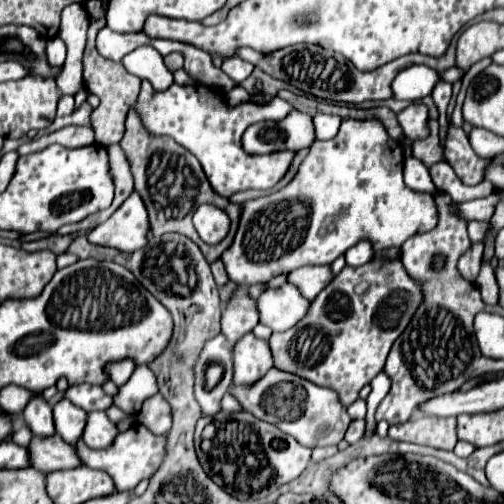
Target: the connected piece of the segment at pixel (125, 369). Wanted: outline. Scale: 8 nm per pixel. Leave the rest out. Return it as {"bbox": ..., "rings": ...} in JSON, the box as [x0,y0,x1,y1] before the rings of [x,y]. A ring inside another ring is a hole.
{"bbox":[108,360,136,386],"rings":[[[116,360],[114,364],[108,364],[110,380],[112,380],[116,386],[122,386],[122,384],[130,378],[134,366],[136,366],[134,360]]]}

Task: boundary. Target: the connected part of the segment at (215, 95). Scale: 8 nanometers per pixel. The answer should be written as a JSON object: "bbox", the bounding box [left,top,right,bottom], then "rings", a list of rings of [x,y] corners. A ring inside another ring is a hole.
{"bbox":[136,80,294,198],"rings":[[[142,80],[136,110],[140,112],[140,118],[148,132],[152,132],[154,136],[172,136],[180,146],[192,152],[202,164],[214,192],[224,198],[230,198],[234,192],[248,188],[270,190],[284,176],[294,156],[294,152],[288,150],[250,156],[242,148],[242,132],[250,124],[260,120],[282,120],[292,110],[292,106],[278,96],[270,104],[244,102],[236,108],[230,108],[224,96],[208,86],[172,84],[166,92],[156,92],[148,80]]]}

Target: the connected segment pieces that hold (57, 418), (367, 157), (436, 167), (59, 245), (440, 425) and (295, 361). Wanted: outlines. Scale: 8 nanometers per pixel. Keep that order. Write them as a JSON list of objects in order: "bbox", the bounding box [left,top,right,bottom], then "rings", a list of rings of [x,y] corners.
[{"bbox":[54,398,86,444],"rings":[[[62,398],[54,404],[54,424],[56,432],[64,438],[64,442],[74,444],[74,440],[82,436],[82,430],[86,426],[86,412],[74,406],[70,400]]]},{"bbox":[222,120,438,286],"rings":[[[342,120],[338,134],[326,142],[314,142],[308,156],[300,164],[296,176],[278,192],[242,204],[240,224],[232,246],[222,254],[228,278],[236,284],[252,286],[270,278],[292,272],[308,264],[332,264],[356,242],[368,238],[376,252],[400,248],[404,240],[416,232],[428,232],[438,224],[438,210],[432,194],[414,192],[402,178],[404,148],[390,138],[378,120]]]},{"bbox":[428,160,494,202],"rings":[[[444,160],[432,164],[428,170],[430,170],[430,178],[432,178],[436,190],[450,194],[454,202],[468,202],[468,200],[476,200],[482,196],[490,196],[494,192],[494,186],[488,180],[484,180],[476,186],[464,186],[462,180],[458,180],[458,176],[454,174],[452,166]]]},{"bbox":[22,236,70,254],"rings":[[[50,236],[38,242],[22,242],[22,248],[26,252],[36,252],[36,250],[50,250],[54,254],[64,254],[70,246],[70,236]]]},{"bbox":[388,416,456,450],"rings":[[[418,416],[410,418],[406,424],[394,424],[388,428],[392,440],[414,442],[430,448],[452,450],[456,446],[456,418],[436,418],[436,416]]]},{"bbox":[268,258,422,406],"rings":[[[374,258],[372,262],[358,268],[344,266],[344,270],[316,296],[308,314],[296,326],[284,332],[272,332],[268,342],[274,356],[274,366],[298,374],[318,386],[336,390],[340,402],[344,406],[350,406],[358,398],[360,388],[370,384],[370,380],[384,370],[384,362],[390,352],[390,346],[404,332],[420,302],[422,302],[422,290],[406,274],[400,260]]]}]

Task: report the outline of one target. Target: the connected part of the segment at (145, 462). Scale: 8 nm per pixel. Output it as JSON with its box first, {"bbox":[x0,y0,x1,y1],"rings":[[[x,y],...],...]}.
{"bbox":[74,434,164,492],"rings":[[[118,434],[114,438],[114,444],[110,444],[110,448],[102,448],[102,450],[86,448],[86,444],[82,444],[82,440],[78,440],[74,446],[74,450],[78,452],[78,458],[82,458],[82,464],[88,468],[108,472],[110,478],[114,480],[114,486],[118,492],[134,490],[140,480],[150,478],[162,464],[162,458],[164,458],[162,448],[164,448],[164,438],[154,436],[154,434]]]}

